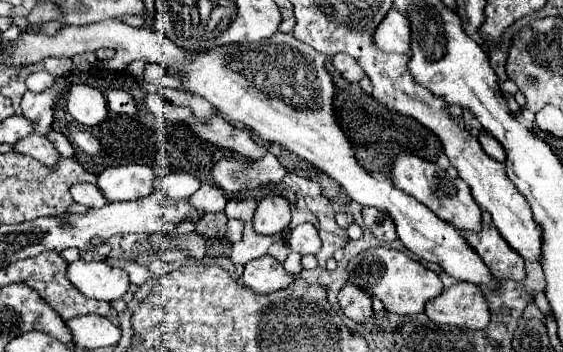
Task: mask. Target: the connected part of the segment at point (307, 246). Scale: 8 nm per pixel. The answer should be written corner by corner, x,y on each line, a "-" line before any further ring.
302,223
298,227
292,229
292,235
290,235
290,249
300,253
300,255
316,255
320,251
320,237
318,237
318,229
310,223

